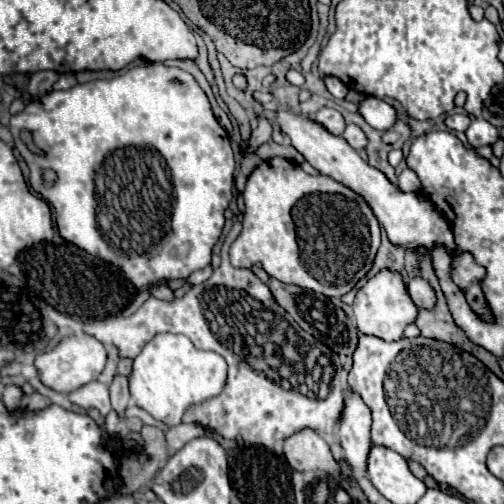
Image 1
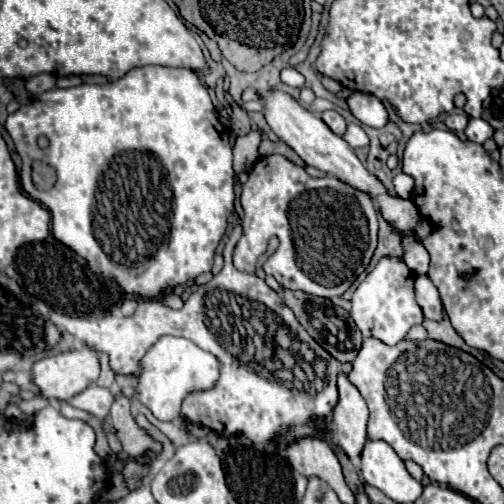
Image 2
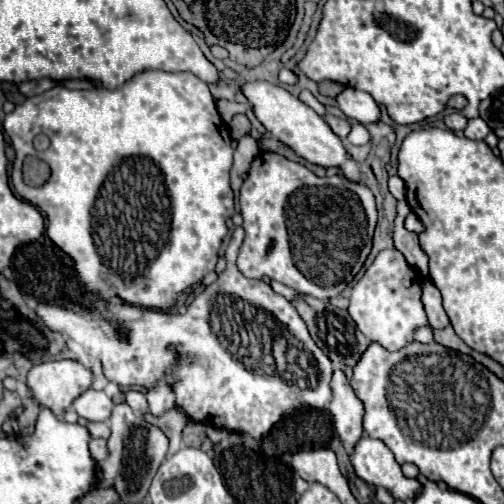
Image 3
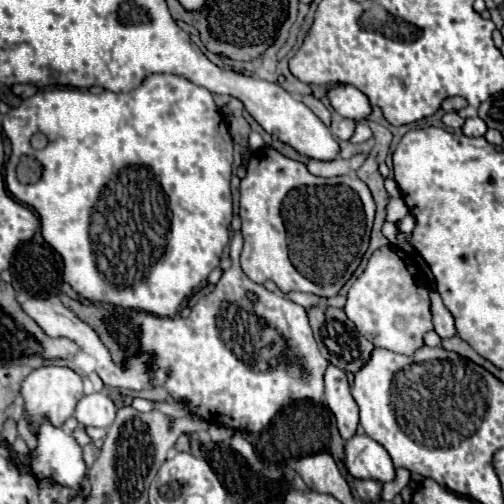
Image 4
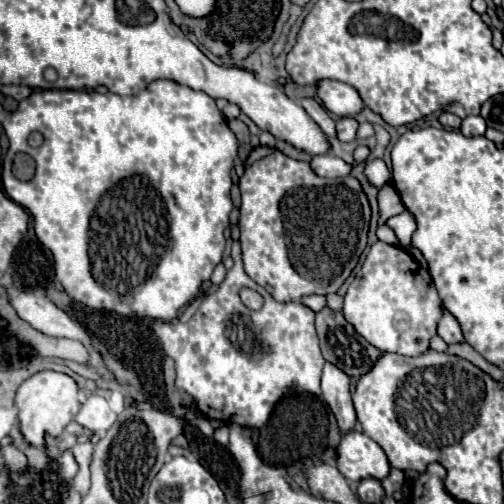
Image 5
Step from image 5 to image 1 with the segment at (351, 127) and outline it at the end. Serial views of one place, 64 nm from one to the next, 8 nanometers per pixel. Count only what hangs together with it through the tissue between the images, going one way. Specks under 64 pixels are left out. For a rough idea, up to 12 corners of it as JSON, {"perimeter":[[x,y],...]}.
{"perimeter":[[322,108],[316,116],[328,132],[342,136],[346,124],[338,110]]}

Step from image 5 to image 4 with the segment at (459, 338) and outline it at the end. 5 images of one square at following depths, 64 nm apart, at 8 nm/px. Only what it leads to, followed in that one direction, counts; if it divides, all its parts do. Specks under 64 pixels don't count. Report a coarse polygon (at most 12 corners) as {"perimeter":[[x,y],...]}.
{"perimeter":[[432,288],[432,320],[440,338],[456,336],[454,318]]}

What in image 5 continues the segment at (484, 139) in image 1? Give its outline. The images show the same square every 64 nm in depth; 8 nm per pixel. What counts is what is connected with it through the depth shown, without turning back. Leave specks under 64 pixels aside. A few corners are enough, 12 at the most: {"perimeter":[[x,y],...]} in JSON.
{"perimeter":[[482,116],[462,120],[460,132],[464,136],[480,136],[486,132]]}

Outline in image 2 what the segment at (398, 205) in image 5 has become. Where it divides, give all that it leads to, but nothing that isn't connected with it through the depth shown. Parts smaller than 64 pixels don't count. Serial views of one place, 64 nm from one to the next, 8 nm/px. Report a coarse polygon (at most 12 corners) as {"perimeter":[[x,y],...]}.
{"perimeter":[[402,232],[402,260],[414,274],[428,272],[428,252]]}

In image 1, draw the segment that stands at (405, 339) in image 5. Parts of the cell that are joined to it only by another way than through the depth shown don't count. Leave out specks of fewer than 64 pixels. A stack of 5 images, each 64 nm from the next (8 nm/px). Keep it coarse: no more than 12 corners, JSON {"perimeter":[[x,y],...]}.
{"perimeter":[[382,268],[354,298],[362,334],[396,342],[418,316],[398,270]]}

